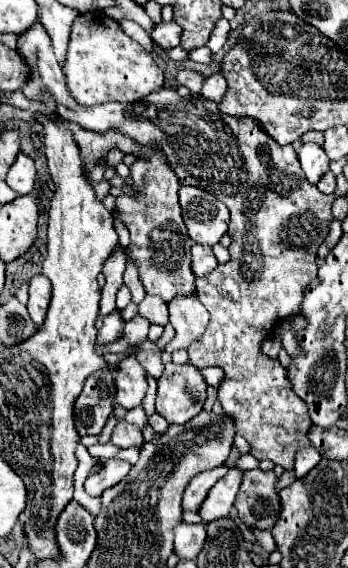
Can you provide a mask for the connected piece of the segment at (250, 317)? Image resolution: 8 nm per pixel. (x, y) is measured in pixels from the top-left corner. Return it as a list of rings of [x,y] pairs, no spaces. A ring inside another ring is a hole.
[[[36,22],[18,34],[18,50],[32,70],[22,88],[28,100],[40,102],[40,94],[50,92],[62,118],[86,130],[104,132],[116,126],[138,142],[154,144],[164,152],[180,184],[208,190],[228,206],[228,236],[232,238],[228,246],[230,260],[218,264],[212,274],[196,280],[196,296],[210,312],[210,322],[202,338],[188,346],[188,358],[196,368],[220,366],[226,372],[218,400],[224,414],[232,418],[236,434],[248,440],[250,454],[258,460],[268,458],[284,470],[292,470],[296,452],[310,446],[306,432],[312,422],[306,402],[290,388],[286,368],[278,360],[260,354],[260,344],[284,316],[298,310],[304,286],[316,278],[316,250],[328,236],[332,202],[304,178],[292,146],[272,142],[256,122],[240,122],[238,118],[220,114],[216,102],[204,100],[202,96],[182,98],[176,90],[162,88],[132,104],[108,102],[80,106],[68,96],[52,40],[42,24]]]

